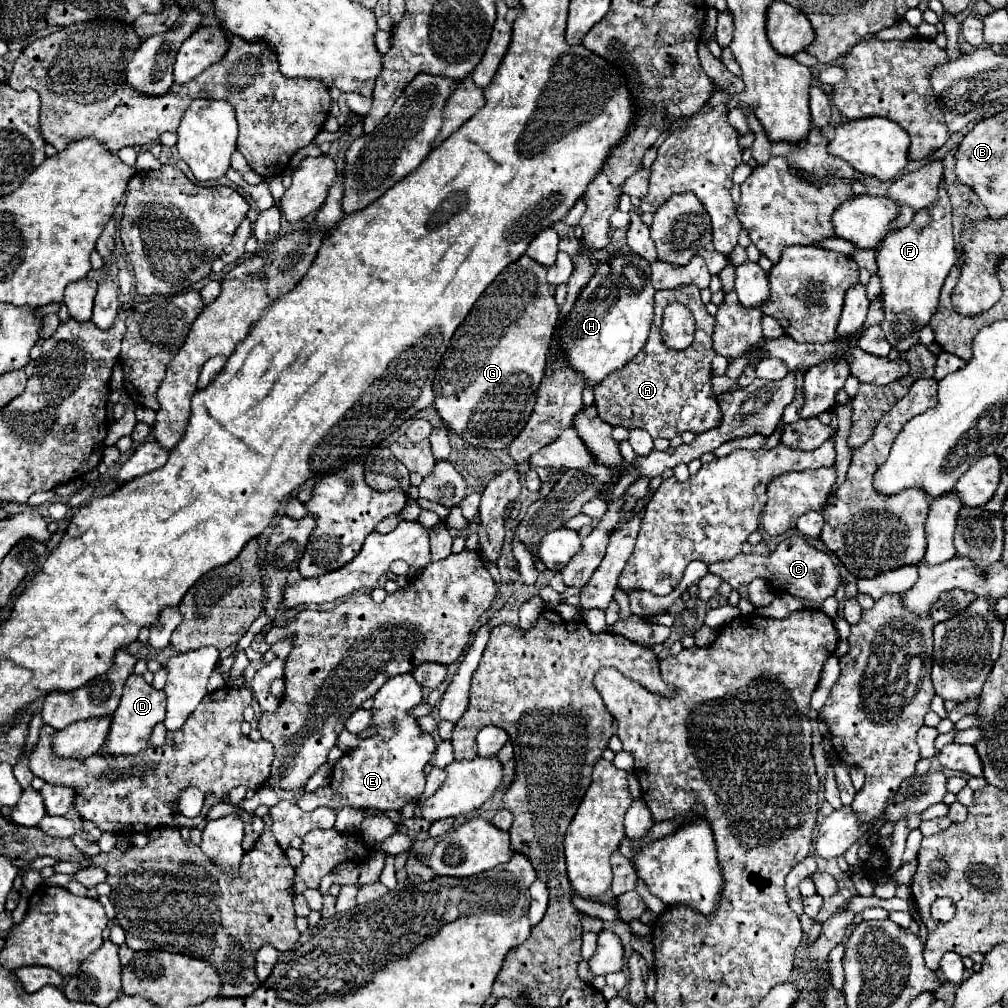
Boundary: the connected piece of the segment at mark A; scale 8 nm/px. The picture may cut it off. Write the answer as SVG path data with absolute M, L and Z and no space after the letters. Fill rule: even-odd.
M674 288L674 290L658 290L656 292L656 308L654 322L650 328L650 336L646 346L638 352L634 360L630 360L624 368L608 374L602 382L594 386L598 414L610 426L624 428L642 428L648 430L652 438L672 440L674 436L690 430L694 434L702 434L716 424L720 424L720 410L716 398L712 396L712 372L710 362L716 356L712 352L712 330L714 318L706 312L706 306L700 302L698 288ZM668 302L686 304L696 318L696 334L694 344L682 352L676 352L662 344L660 340L660 324L662 324L662 308Z

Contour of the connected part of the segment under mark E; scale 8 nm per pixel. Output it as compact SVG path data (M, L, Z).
M400 674L386 680L386 684L376 692L372 706L372 726L376 728L376 734L362 740L356 750L338 760L328 788L302 794L296 800L296 806L308 812L320 806L328 806L336 812L346 806L402 810L410 800L422 796L426 784L424 766L436 750L432 736L420 730L416 716L410 716L410 710L418 706L422 698L422 686L412 678L412 674Z

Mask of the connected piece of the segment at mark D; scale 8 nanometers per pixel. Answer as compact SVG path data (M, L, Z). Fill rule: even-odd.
M140 674L128 676L124 690L122 690L122 700L118 710L112 716L112 728L108 734L108 740L104 744L102 752L108 754L136 754L148 746L150 732L152 728L162 722L166 716L166 696L162 690L156 690L154 686L146 684Z

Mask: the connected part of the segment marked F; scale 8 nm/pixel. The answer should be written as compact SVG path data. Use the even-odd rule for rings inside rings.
M940 188L940 198L928 208L918 210L906 228L888 234L876 254L884 308L884 320L880 326L890 346L898 352L906 352L918 344L918 334L936 312L942 284L958 260L950 218L952 206L948 194Z

